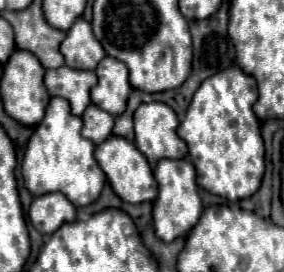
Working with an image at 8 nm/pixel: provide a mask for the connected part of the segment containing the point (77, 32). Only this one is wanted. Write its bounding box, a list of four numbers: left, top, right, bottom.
[61,18,105,70]

